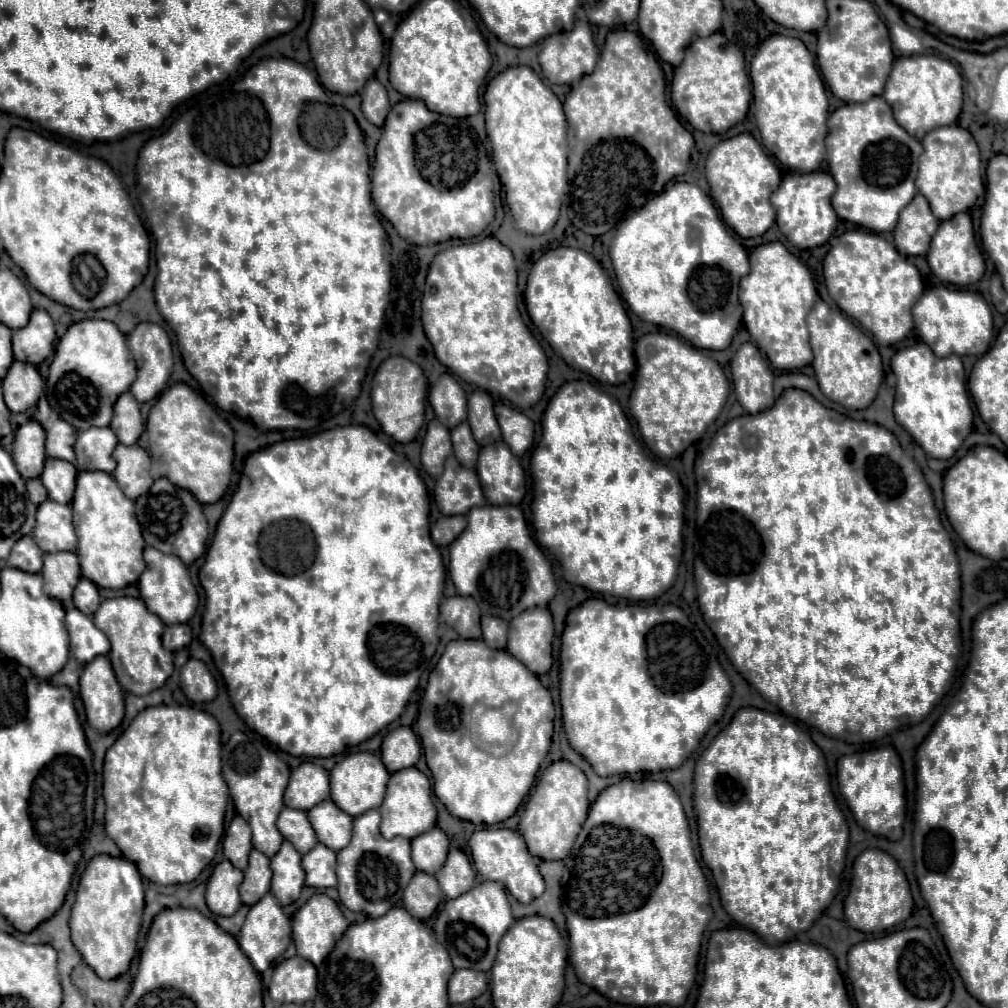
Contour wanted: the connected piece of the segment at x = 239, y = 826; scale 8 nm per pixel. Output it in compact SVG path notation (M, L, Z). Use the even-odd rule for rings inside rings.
M235 817L223 837L223 857L229 859L241 871L247 869L247 857L251 851L251 829L243 817Z

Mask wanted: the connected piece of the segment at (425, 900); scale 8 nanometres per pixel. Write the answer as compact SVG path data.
M417 871L403 891L403 905L411 915L415 915L415 919L425 921L437 909L441 897L443 893L437 879L433 875Z

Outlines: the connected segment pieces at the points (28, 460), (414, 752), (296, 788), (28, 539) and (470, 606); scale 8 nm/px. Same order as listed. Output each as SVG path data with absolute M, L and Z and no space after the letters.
M27 421L17 429L13 459L25 479L41 475L45 465L45 431L37 421Z
M399 727L383 739L379 753L387 771L395 773L413 767L421 757L421 747L411 727Z
M307 761L291 771L291 779L285 789L285 805L287 807L299 809L299 811L309 811L311 807L319 805L323 799L329 799L329 773L323 767Z
M25 535L11 549L7 565L17 567L21 571L29 571L29 573L39 573L43 567L43 551L37 547L31 535Z
M453 595L441 603L441 619L465 639L479 639L479 605L471 597Z

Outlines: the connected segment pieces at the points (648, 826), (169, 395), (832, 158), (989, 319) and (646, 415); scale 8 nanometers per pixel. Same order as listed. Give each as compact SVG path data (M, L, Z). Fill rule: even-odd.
M623 779L615 785L609 785L599 793L595 803L589 809L589 815L583 823L583 831L579 833L579 839L575 841L575 847L571 849L571 855L565 859L565 877L563 877L563 895L561 895L561 909L567 919L567 931L569 931L569 961L577 973L577 977L595 987L601 995L613 999L613 1001L638 1007L651 1007L651 1005L673 1005L679 1007L685 1003L687 993L695 979L695 967L697 957L701 949L701 937L703 931L713 917L713 909L709 905L709 889L705 875L701 871L701 865L695 859L693 845L691 845L691 833L687 825L687 817L683 813L681 801L671 789L669 783L663 781L633 781Z
M173 383L165 393L161 393L157 403L149 411L147 433L149 433L149 453L153 459L155 475L167 477L177 487L191 491L195 499L199 499L199 503L215 503L225 493L233 473L233 429L187 383Z
M883 97L835 109L827 119L827 131L829 173L837 183L837 191L831 197L835 213L877 233L893 231L899 211L915 197L917 161L923 153L921 143L895 123L891 107Z
M935 285L927 289L913 307L915 331L937 357L955 355L983 355L993 339L993 315L987 301L975 291L949 289Z
M659 331L647 333L641 339L637 339L634 350L637 357L637 375L635 375L635 387L629 397L629 411L639 425L645 445L657 457L677 457L691 443L699 441L705 429L717 419L727 401L729 381L715 359L703 355L691 343L671 333L659 333Z

